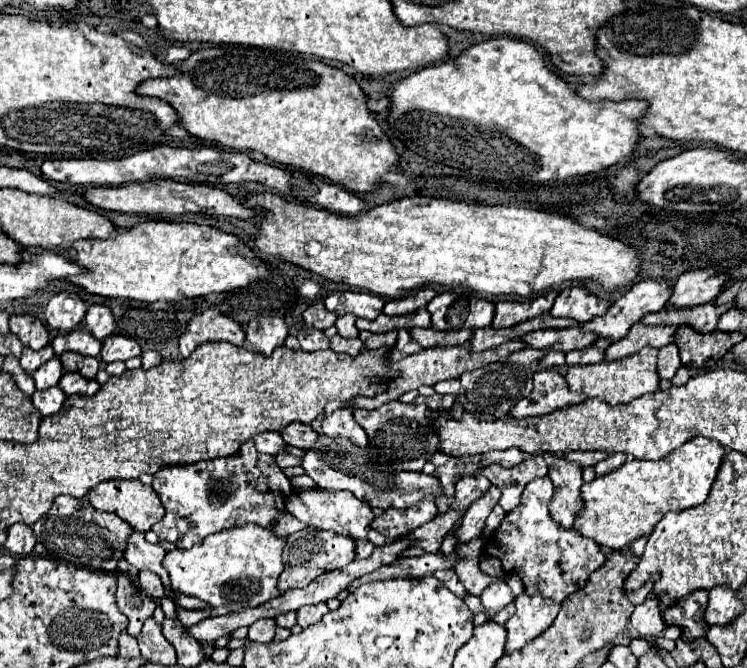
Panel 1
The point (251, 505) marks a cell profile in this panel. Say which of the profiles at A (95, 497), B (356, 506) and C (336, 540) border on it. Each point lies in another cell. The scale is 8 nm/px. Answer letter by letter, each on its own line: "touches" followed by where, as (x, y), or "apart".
A: touches (161, 504)
B: touches (291, 513)
C: touches (295, 531)

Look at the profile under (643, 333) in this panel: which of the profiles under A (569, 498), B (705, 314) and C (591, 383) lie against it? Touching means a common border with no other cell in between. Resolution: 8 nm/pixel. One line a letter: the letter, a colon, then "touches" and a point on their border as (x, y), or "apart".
A: apart
B: touches (658, 324)
C: touches (633, 353)

